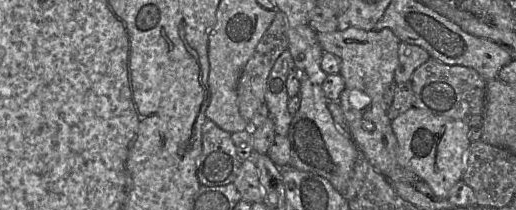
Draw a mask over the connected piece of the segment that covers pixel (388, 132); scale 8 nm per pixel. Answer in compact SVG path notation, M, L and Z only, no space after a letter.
M349 28L317 34L319 44L324 52L332 53L341 60L340 75L345 82L345 88L340 96L340 106L348 123L350 137L370 163L390 182L415 183L419 177L411 170L402 167L398 162L398 141L392 130L392 120L384 109L383 94L389 86L395 85L394 72L398 66L398 50L400 40L390 29L362 30Z

